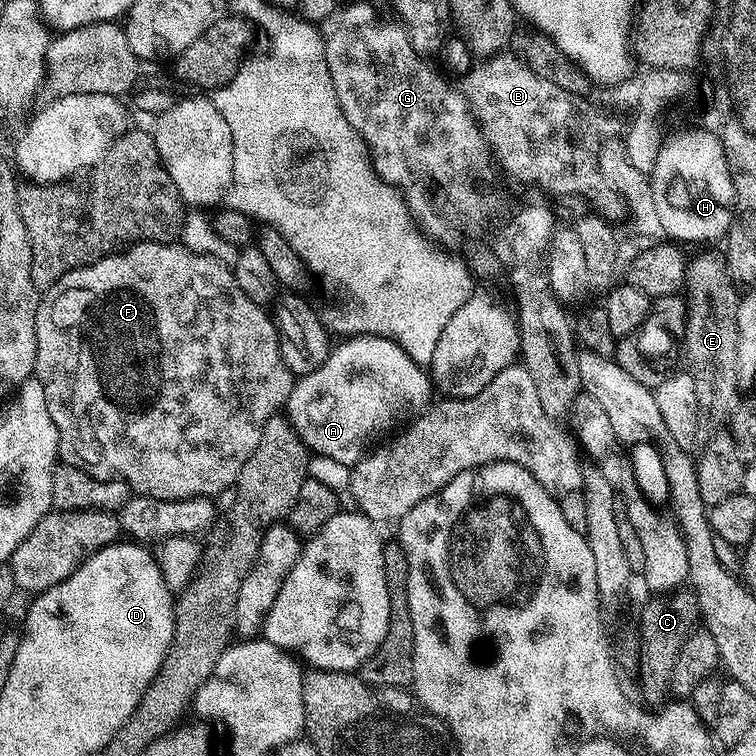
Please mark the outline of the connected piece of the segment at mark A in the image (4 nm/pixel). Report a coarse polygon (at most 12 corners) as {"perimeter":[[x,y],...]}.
{"perimeter":[[353,336],[293,383],[286,415],[351,466],[429,407],[392,340]]}

